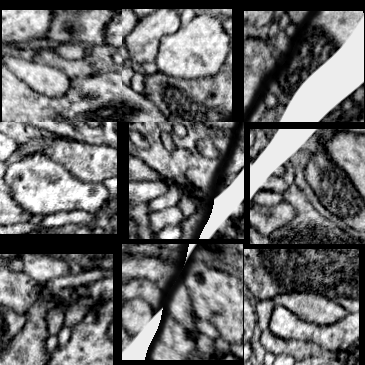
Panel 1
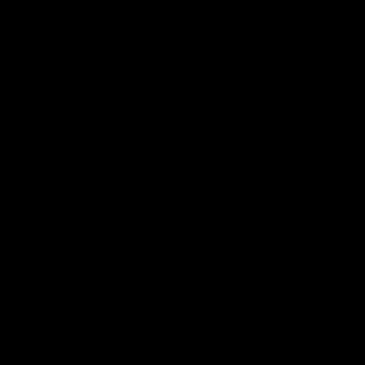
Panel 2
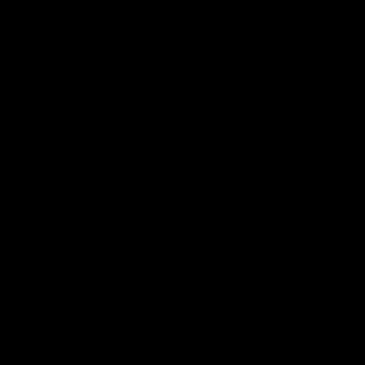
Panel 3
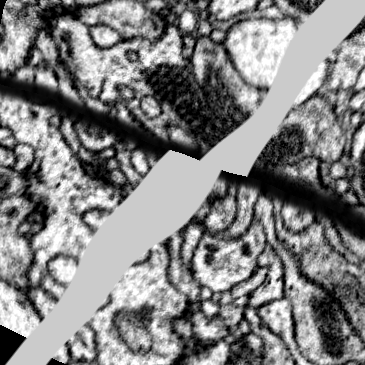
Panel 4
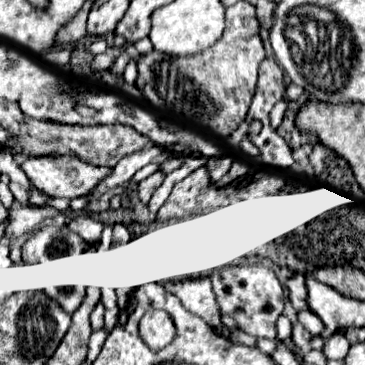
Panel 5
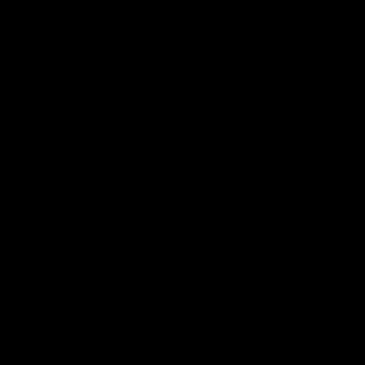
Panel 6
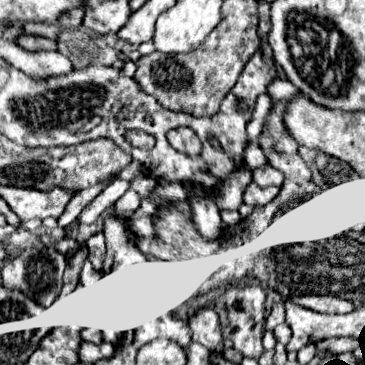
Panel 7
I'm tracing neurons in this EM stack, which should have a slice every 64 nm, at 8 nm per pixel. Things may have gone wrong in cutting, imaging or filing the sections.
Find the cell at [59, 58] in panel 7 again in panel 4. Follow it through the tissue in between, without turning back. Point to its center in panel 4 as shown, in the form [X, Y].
[106, 36]

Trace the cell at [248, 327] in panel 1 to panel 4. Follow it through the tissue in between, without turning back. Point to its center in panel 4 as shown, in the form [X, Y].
[222, 265]

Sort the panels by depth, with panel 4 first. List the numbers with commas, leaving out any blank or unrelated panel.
4, 1, 5, 7

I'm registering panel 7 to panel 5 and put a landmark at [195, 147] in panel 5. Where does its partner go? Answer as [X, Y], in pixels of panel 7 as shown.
[168, 167]

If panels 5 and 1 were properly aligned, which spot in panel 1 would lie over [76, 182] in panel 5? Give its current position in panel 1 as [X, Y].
[50, 200]

